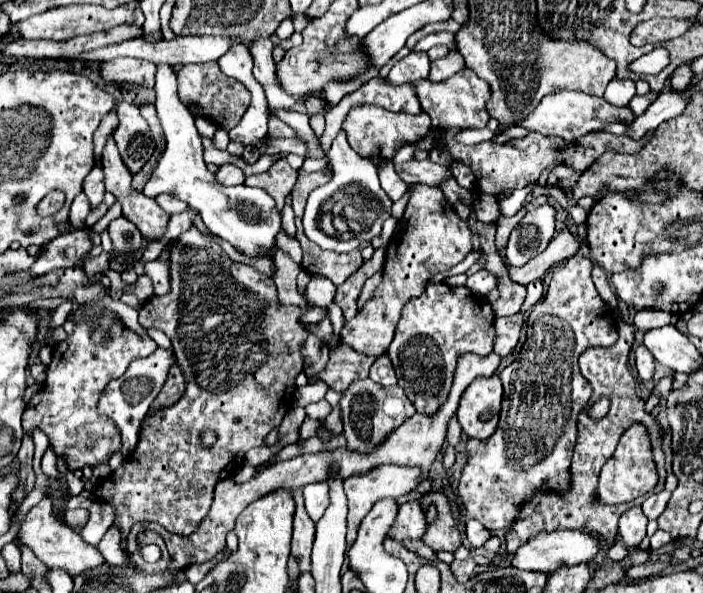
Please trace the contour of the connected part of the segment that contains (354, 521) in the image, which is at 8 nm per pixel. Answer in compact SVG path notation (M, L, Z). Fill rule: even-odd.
M376 466L360 476L350 476L344 480L344 490L348 496L348 546L354 544L358 526L362 522L362 518L370 512L370 508L374 506L376 500L386 498L386 496L404 496L410 490L416 488L420 478L420 470L418 468L406 468L406 466Z

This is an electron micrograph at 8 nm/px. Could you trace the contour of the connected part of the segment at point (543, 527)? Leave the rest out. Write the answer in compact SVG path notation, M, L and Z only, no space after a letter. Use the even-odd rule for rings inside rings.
M616 316L616 324L618 324L620 338L618 338L618 342L614 346L590 348L590 350L582 352L580 360L578 360L584 378L590 380L590 384L594 386L592 398L594 400L608 398L610 400L610 410L600 420L592 420L588 416L588 410L580 412L580 418L578 418L578 440L576 440L574 458L572 458L572 488L570 488L570 492L566 492L566 494L548 492L548 494L542 494L540 498L532 498L532 500L524 502L522 508L520 508L518 520L506 532L506 548L508 548L508 552L514 552L518 546L522 546L522 542L526 542L528 538L534 538L534 534L554 532L554 530L580 530L580 532L586 532L586 534L598 534L606 542L614 542L616 530L618 530L618 518L633 506L640 506L648 496L664 489L667 471L665 468L665 454L662 449L660 422L654 420L652 414L648 414L644 410L644 400L638 398L638 394L636 394L636 378L634 378L634 374L630 372L630 366L628 366L628 356L630 356L630 350L632 350L634 330L636 328L634 328L634 324L628 324L620 316ZM634 420L644 422L646 426L650 426L648 433L652 440L654 462L658 466L658 482L654 489L630 503L618 505L598 504L596 506L594 494L602 464L614 454L614 448L616 448L616 444L620 440L620 434Z

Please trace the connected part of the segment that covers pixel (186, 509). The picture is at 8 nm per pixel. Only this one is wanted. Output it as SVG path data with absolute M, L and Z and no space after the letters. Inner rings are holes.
M190 228L188 232L180 234L178 236L178 248L172 250L172 258L170 258L170 278L172 278L172 292L166 294L166 296L160 296L160 298L152 298L148 300L142 310L140 310L140 324L144 328L158 328L162 330L174 344L174 352L176 352L176 358L178 358L178 364L182 368L182 374L186 378L186 392L182 394L182 398L174 404L174 406L166 406L166 410L154 410L154 414L146 414L142 426L140 426L140 440L134 448L134 452L102 482L98 482L94 486L94 496L98 502L104 502L108 506L112 506L116 510L116 520L114 520L114 526L120 528L120 534L122 534L122 550L126 552L126 538L128 538L128 532L134 524L138 522L158 522L162 524L164 528L168 528L170 532L194 532L202 518L208 514L210 510L210 504L212 504L212 492L214 492L214 486L218 484L218 480L222 478L230 478L236 470L240 470L242 466L242 460L244 460L244 454L250 450L250 448L258 448L258 446L264 446L264 438L266 434L274 428L274 426L280 426L284 414L290 410L290 406L294 404L294 392L296 392L296 376L304 370L304 356L300 352L300 348L304 346L304 340L310 336L308 330L304 330L298 322L298 314L300 314L300 308L298 306L280 306L276 302L276 288L274 288L274 280L260 274L258 270L254 270L252 266L248 264L242 264L242 262L234 262L228 254L224 254L224 250L212 242L210 238L202 236L196 228ZM206 430L214 430L216 432L216 444L214 446L202 446L202 434Z

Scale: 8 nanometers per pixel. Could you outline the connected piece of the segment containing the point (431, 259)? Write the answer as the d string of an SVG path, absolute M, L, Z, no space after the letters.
M410 186L410 200L402 220L396 226L396 232L386 248L386 264L382 282L376 288L372 300L366 304L366 310L352 318L340 332L342 342L352 346L356 352L366 356L380 356L388 350L394 328L400 320L402 306L422 294L424 282L434 274L446 272L458 262L462 262L472 252L472 232L462 220L454 206L446 200L442 190L430 186Z

